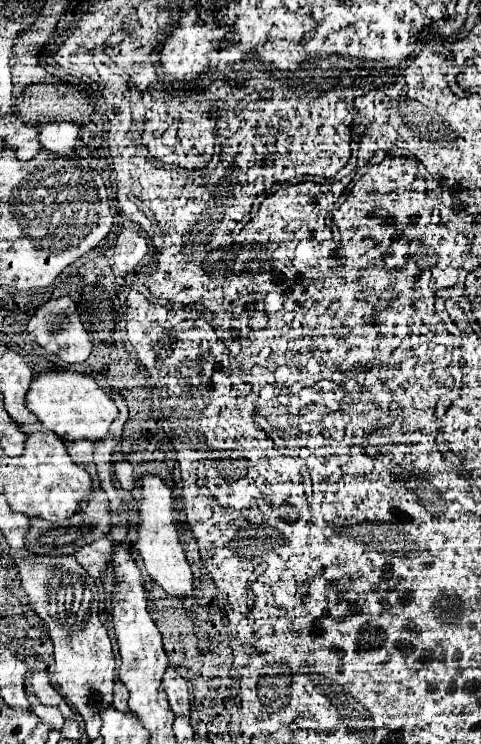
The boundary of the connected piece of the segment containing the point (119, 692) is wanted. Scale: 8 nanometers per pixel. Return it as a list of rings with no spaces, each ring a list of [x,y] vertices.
[[[116,679],[114,681],[116,685],[114,685],[114,707],[118,709],[118,711],[128,711],[128,707],[126,707],[126,699],[128,699],[128,691],[126,691],[126,687],[124,687],[124,683],[120,681],[120,679]]]

